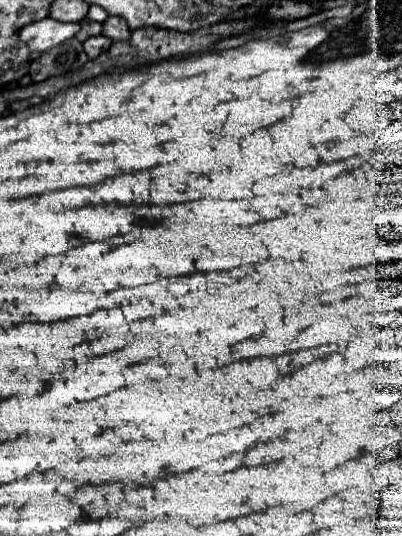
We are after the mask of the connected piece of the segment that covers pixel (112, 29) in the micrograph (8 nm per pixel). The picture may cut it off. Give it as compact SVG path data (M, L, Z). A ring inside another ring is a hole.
M107 17L107 21L103 23L103 35L109 37L111 41L129 41L129 37L131 37L131 29L127 27L125 19Z

